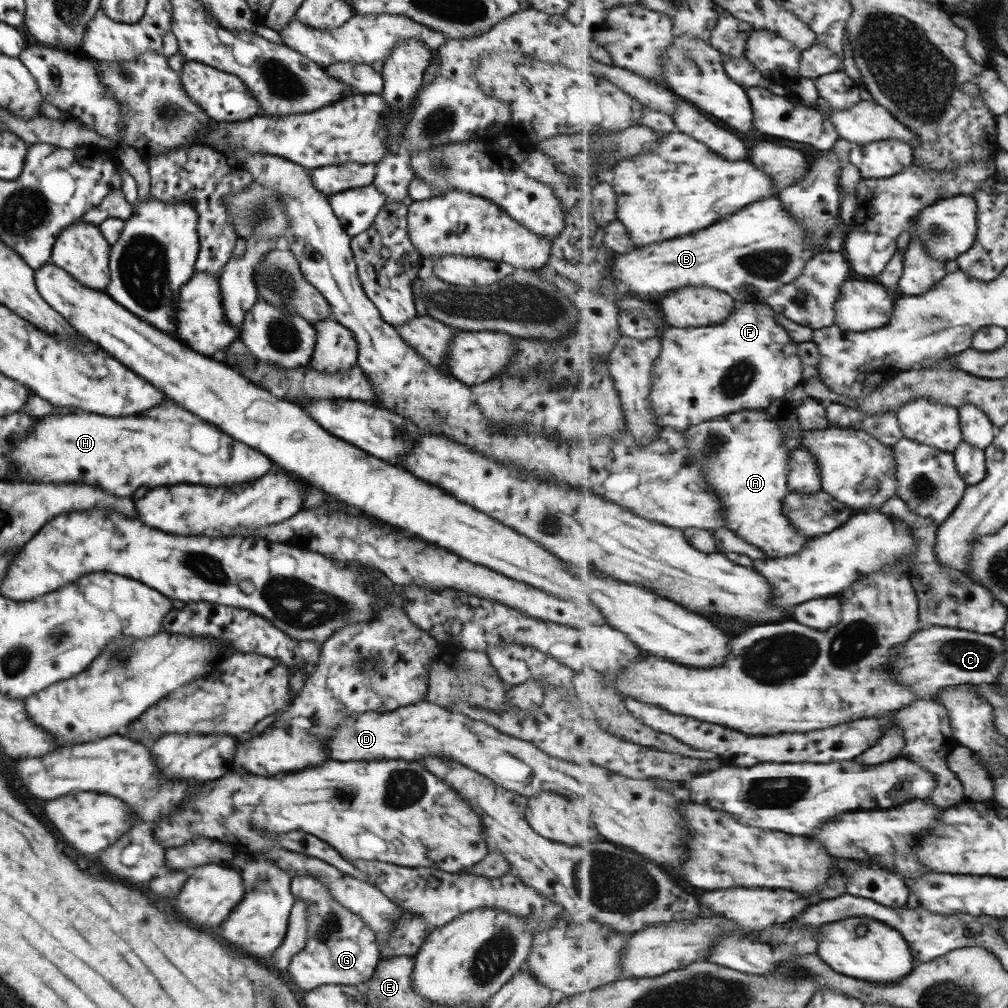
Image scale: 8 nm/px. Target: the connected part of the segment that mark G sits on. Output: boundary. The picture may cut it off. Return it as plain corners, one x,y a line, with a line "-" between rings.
311,876
290,878
290,892
294,899
307,903
308,910
305,946
289,961
287,972
291,980
303,988
311,990
319,985
356,985
361,987
371,976
380,960
379,946
374,934
362,918
348,911
329,896
329,889
323,882

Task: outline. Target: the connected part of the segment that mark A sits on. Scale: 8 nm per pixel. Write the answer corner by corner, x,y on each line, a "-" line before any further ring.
761,410
739,411
685,431
689,451
697,463
704,464
704,477
720,495
727,528
773,559
800,553
810,540
793,527
783,510
784,498
791,492
788,474
792,468
792,452
784,434
779,422

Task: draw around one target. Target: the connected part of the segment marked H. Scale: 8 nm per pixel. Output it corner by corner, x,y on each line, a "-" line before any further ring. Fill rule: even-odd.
173,402
125,418
83,412
79,418
77,414
39,417
37,424
12,446
9,461
15,466
14,478
19,482
81,482
99,486
113,496
131,496
139,486
231,486
251,482
271,468
269,458
227,438
215,426
201,422
-
195,426
205,426
205,438
193,438
199,448
193,448
189,438

